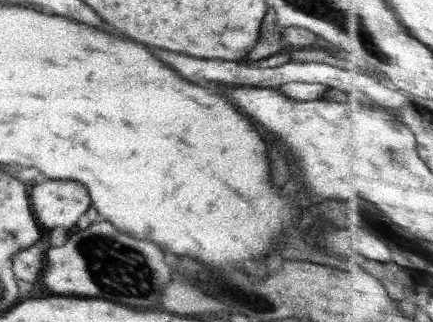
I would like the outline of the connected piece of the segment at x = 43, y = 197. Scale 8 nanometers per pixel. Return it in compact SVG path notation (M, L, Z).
M45 179L29 195L36 219L45 227L68 230L92 205L86 187L78 181Z

